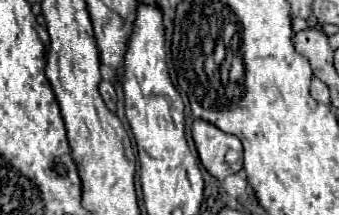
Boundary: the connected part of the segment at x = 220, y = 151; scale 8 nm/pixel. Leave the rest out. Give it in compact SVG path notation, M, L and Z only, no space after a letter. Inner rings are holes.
M195 120L191 134L201 164L217 180L237 174L243 168L243 146L237 136L221 132L215 124L207 120Z

